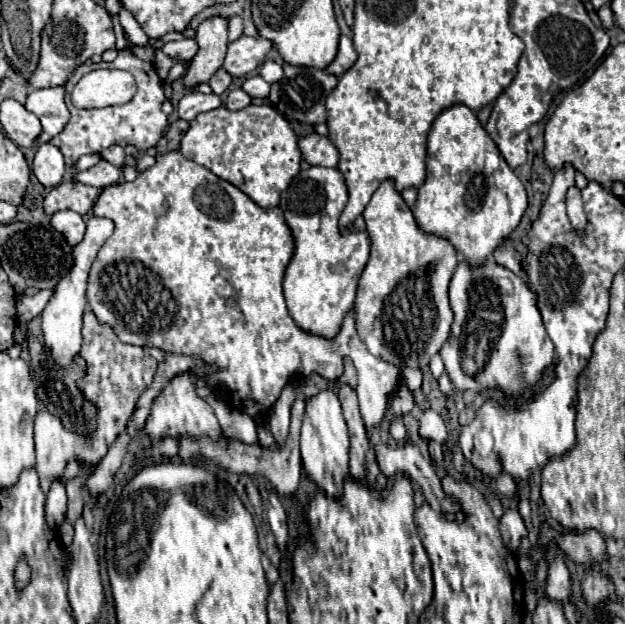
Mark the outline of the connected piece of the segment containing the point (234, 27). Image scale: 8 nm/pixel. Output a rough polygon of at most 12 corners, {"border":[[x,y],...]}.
{"border":[[232,16],[228,40],[234,42],[243,35],[243,20]]}

